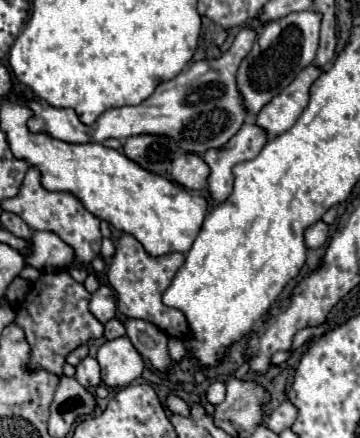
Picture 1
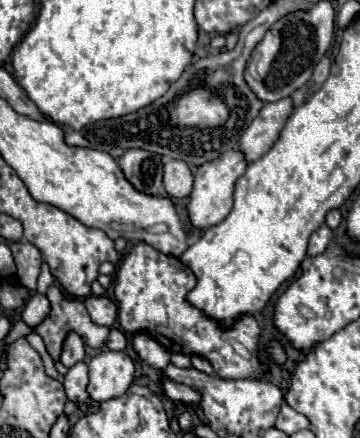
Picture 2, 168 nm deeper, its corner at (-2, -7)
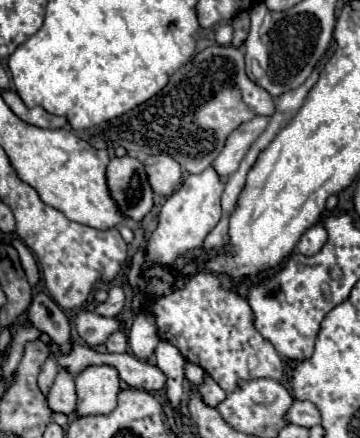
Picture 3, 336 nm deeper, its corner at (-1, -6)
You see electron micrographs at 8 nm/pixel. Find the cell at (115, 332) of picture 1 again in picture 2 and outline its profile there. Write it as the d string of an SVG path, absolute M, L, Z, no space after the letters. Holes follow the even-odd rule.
M112 328L110 334L108 334L108 342L106 344L108 344L110 350L120 350L122 352L126 348L126 338L118 328Z

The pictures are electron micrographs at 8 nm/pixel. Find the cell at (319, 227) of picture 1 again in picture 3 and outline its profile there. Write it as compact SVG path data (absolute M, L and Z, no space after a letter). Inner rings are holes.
M313 225L311 229L307 229L301 237L301 241L297 243L297 251L301 255L315 255L317 251L321 251L321 247L325 245L325 239L327 239L327 231L325 227L319 225Z

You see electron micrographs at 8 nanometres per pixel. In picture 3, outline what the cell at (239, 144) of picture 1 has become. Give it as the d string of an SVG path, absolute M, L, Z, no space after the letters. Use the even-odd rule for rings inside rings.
M207 167L199 175L187 175L181 189L167 199L159 213L159 225L153 231L149 245L145 249L145 265L151 267L157 263L169 267L179 255L185 255L201 247L209 231L213 231L213 227L217 225L217 219L221 219L223 189L225 181L217 175L217 171L213 171L213 167Z

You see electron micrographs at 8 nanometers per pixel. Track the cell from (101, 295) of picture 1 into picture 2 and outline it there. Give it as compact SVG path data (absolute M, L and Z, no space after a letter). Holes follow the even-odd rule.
M90 296L84 300L90 318L100 326L114 326L118 318L118 306L106 296Z

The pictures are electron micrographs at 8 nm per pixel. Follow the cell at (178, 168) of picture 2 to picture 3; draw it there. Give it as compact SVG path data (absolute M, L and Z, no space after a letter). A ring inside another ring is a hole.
M169 155L149 157L145 163L145 169L155 193L169 197L173 195L173 191L177 191L177 187L181 187L183 171L181 171L181 165L173 157Z

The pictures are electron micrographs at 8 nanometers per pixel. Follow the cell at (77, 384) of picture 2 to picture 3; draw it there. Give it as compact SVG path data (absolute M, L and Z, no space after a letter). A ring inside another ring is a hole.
M59 371L55 377L55 383L47 395L49 407L53 411L61 411L65 415L71 415L77 405L77 391L75 391L75 377L65 375L65 371Z

